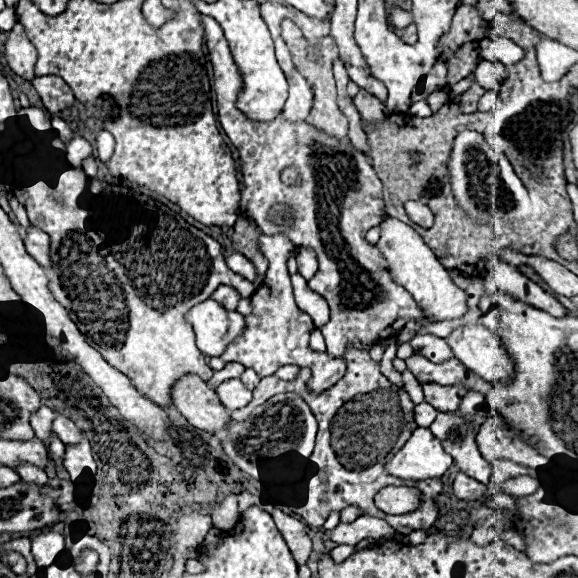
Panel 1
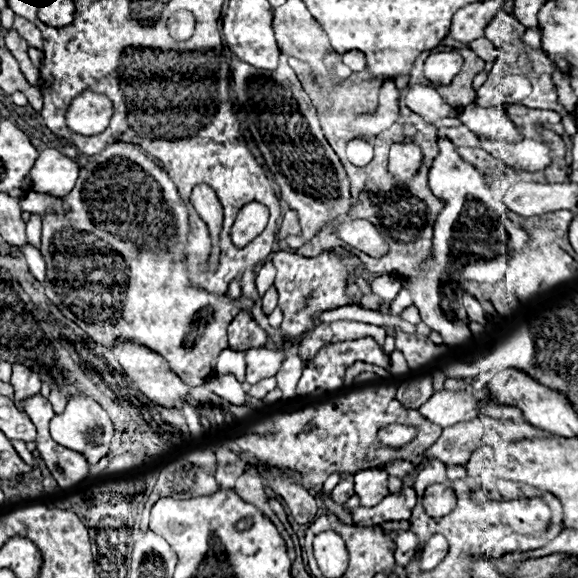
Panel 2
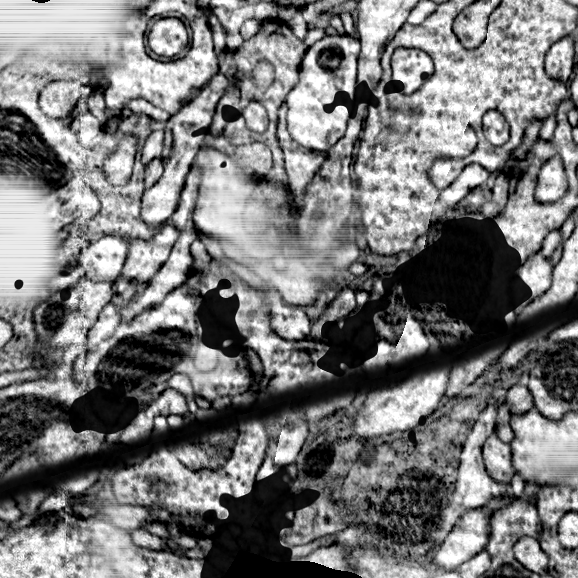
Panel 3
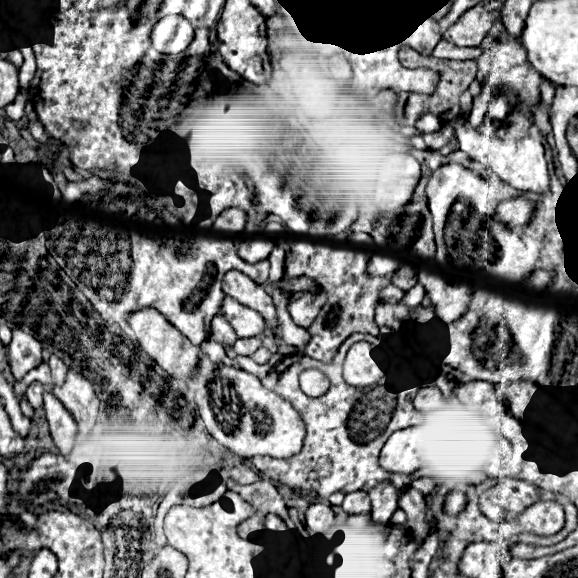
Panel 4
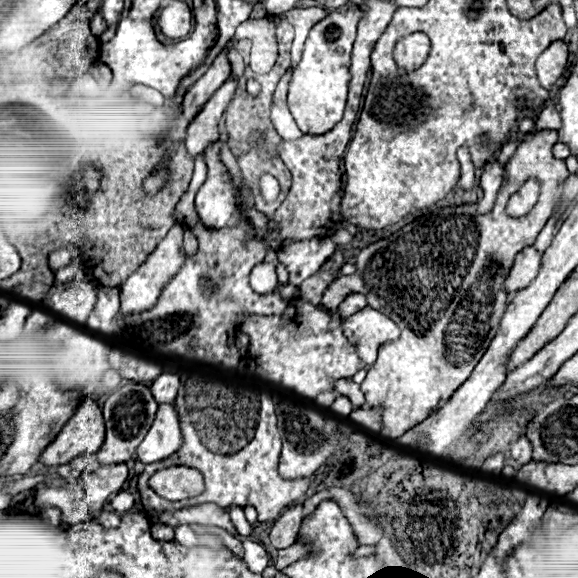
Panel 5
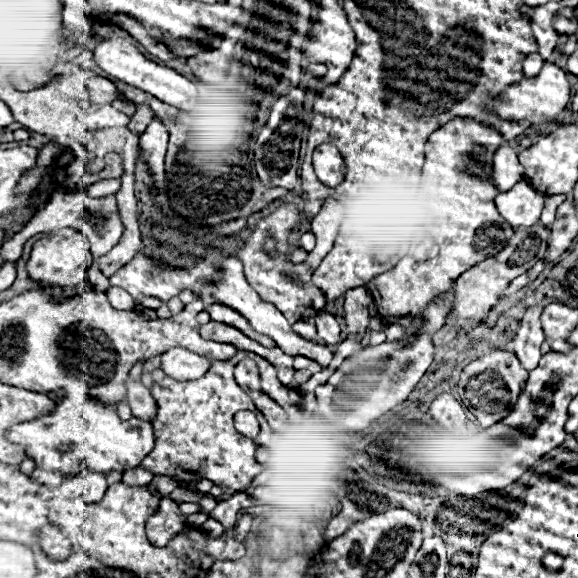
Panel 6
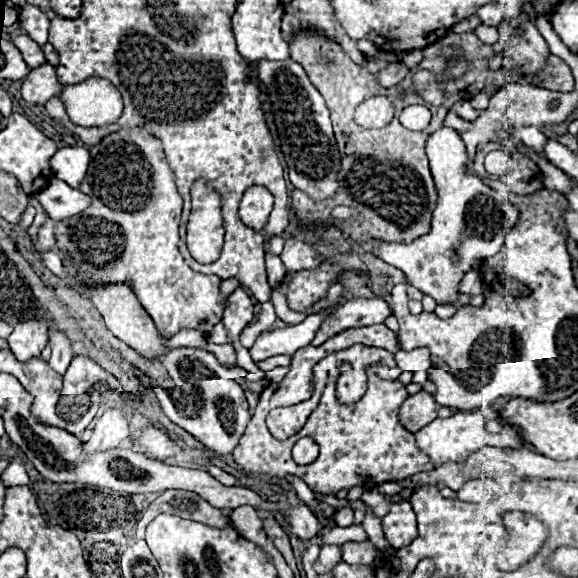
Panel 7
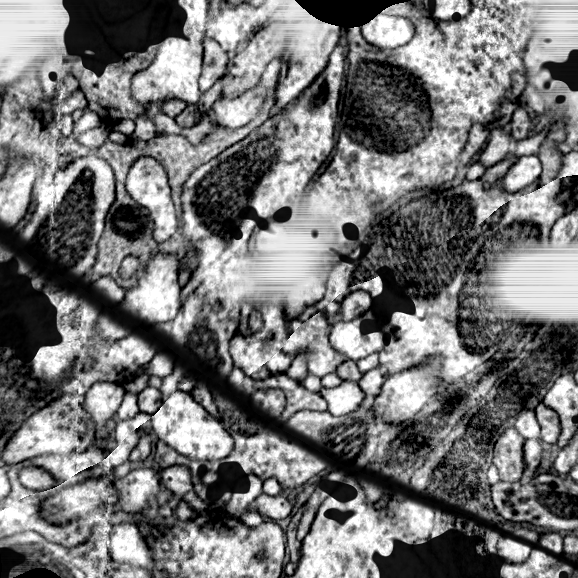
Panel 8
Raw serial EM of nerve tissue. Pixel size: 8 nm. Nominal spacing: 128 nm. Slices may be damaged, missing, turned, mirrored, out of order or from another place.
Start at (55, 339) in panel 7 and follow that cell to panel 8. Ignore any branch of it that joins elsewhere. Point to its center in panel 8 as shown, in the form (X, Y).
(527, 425)

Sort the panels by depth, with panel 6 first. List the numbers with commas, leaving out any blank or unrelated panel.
6, 7, 2, 4, 8, 1, 5, 3

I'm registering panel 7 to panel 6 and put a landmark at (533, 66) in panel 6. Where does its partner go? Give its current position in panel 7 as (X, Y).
(56, 65)

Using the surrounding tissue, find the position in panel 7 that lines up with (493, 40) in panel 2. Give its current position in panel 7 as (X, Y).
(501, 30)

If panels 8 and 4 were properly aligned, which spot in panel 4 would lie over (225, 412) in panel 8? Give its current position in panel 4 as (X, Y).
(385, 433)

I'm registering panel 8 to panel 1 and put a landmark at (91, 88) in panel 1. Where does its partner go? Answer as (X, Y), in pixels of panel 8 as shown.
(466, 103)

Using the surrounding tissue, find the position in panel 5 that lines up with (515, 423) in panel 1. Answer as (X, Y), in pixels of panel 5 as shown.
(67, 411)

